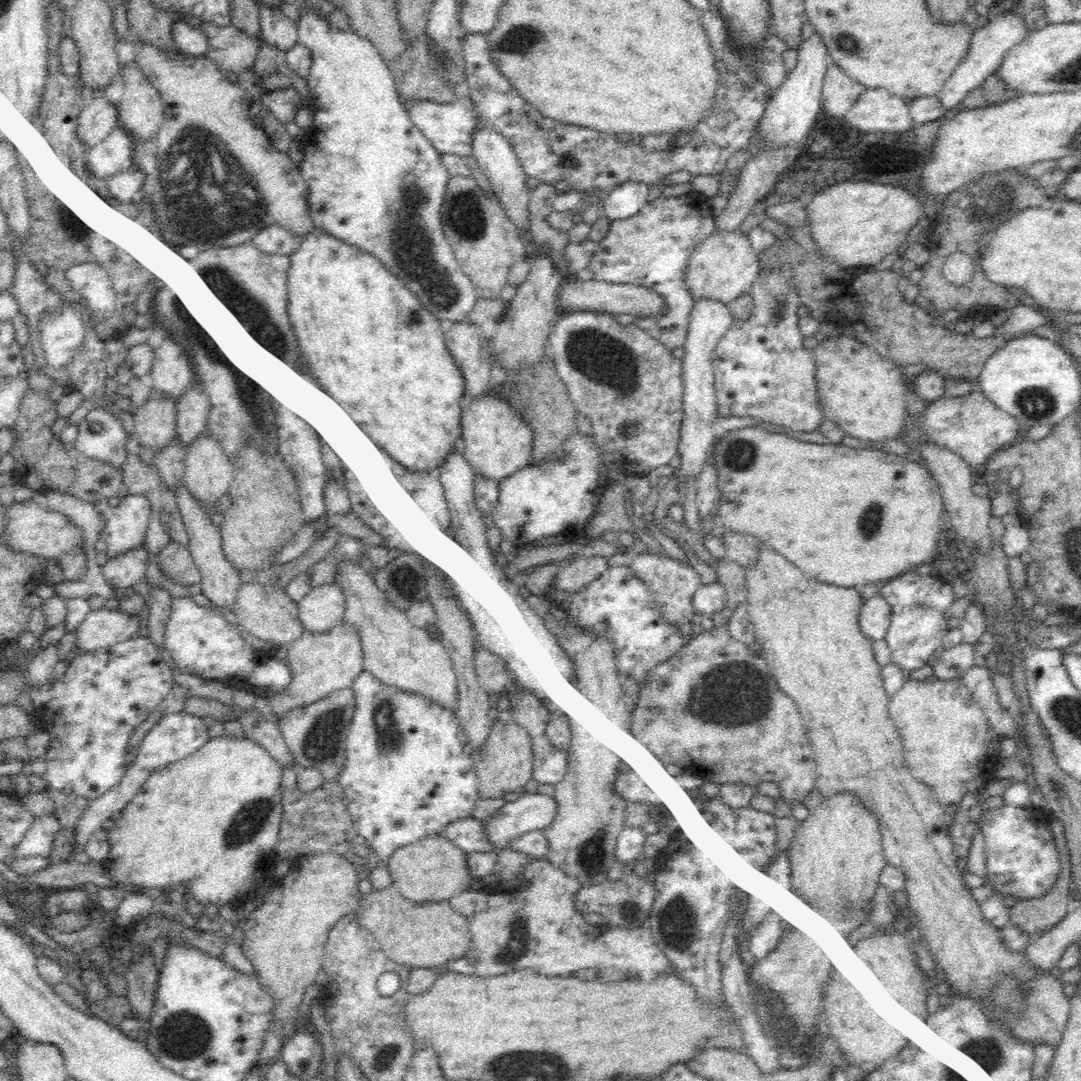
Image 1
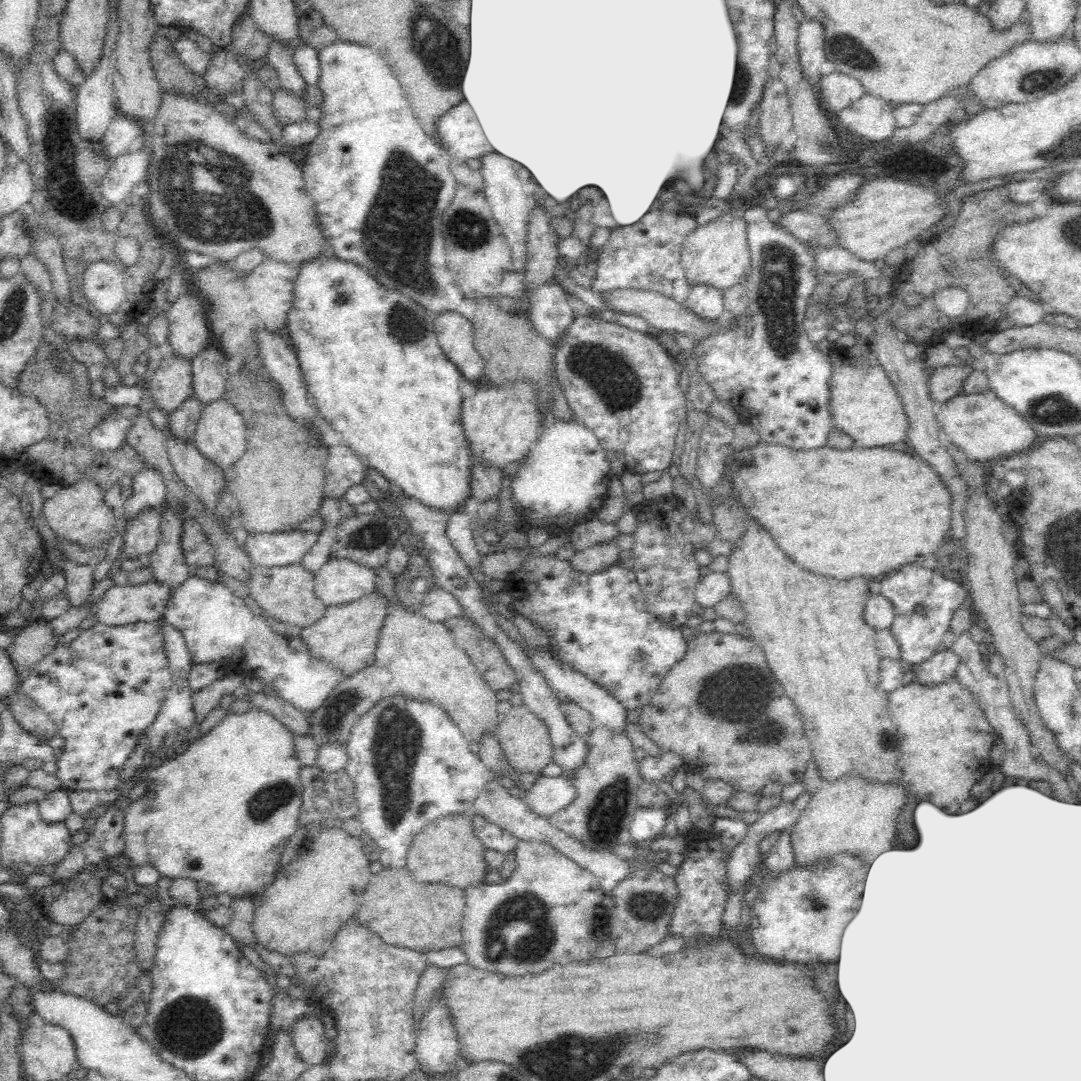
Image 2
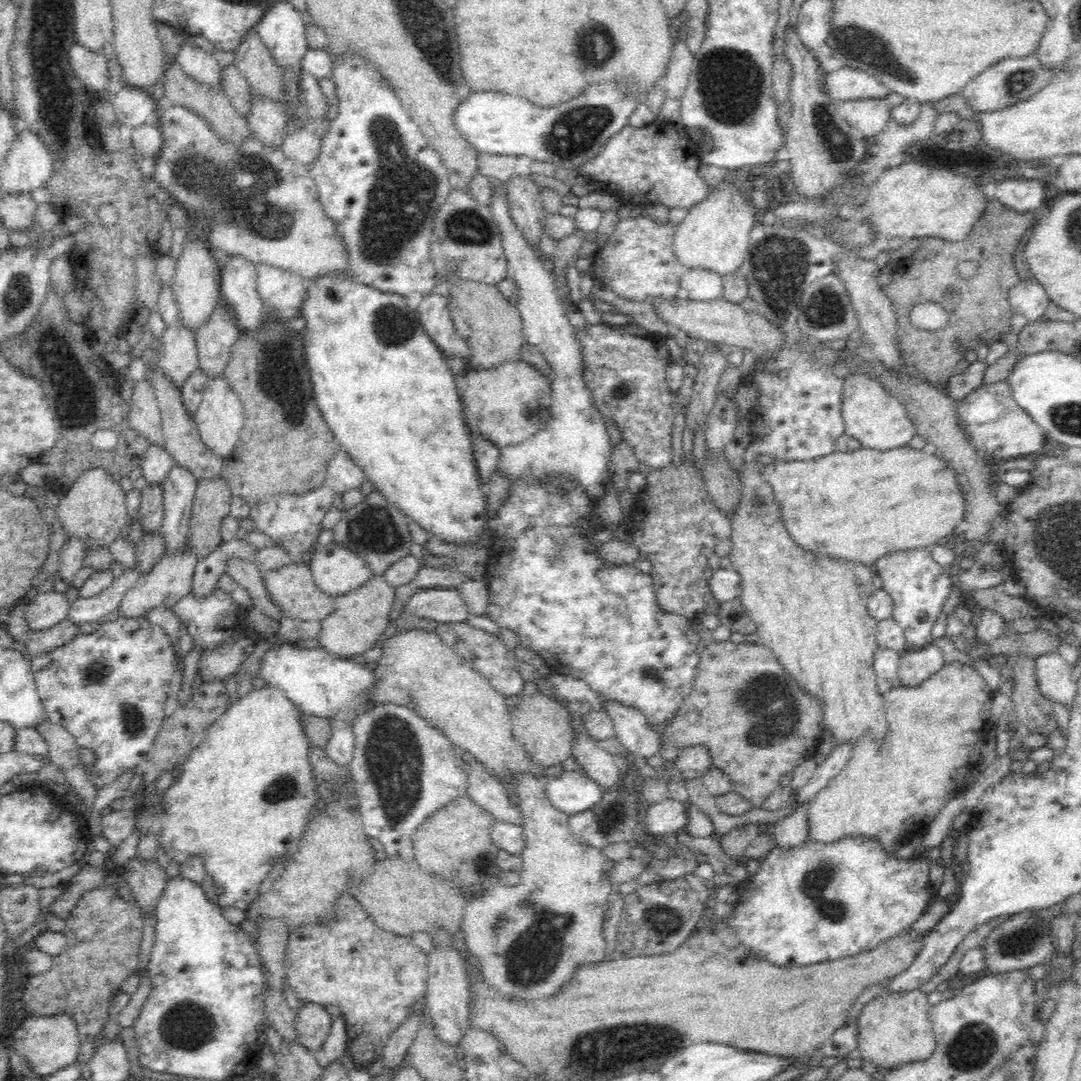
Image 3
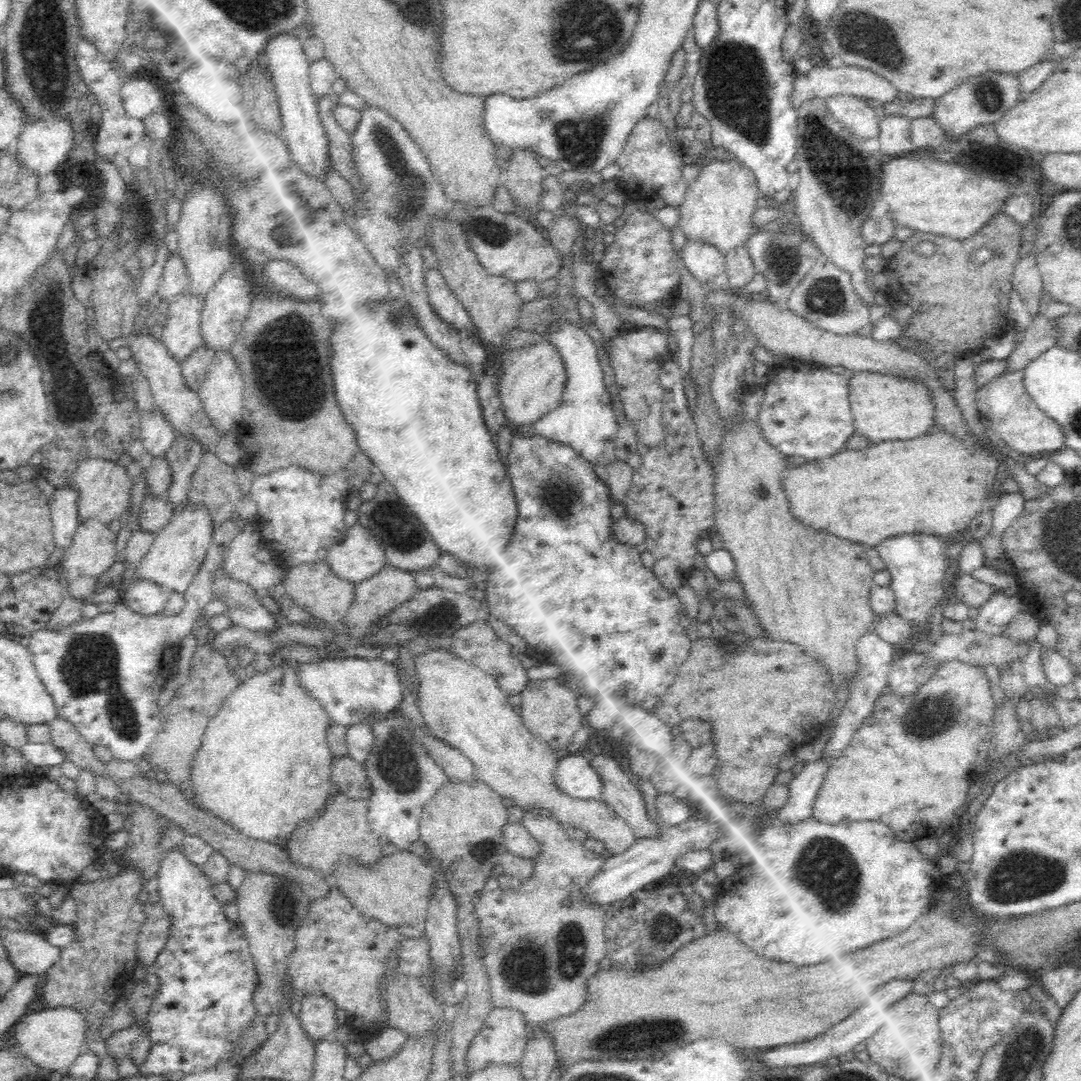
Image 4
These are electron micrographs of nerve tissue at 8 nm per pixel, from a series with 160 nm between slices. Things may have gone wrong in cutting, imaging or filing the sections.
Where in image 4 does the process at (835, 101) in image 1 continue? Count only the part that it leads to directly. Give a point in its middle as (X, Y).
(821, 82)

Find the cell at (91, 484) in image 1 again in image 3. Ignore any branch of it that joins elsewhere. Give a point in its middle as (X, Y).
(84, 397)

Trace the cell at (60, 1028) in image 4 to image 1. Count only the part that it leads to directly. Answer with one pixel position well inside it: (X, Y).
(41, 1066)

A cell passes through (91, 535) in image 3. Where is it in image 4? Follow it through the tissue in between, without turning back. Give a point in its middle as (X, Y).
(104, 486)

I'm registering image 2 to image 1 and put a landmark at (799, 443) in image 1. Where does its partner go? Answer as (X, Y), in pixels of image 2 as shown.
(795, 447)

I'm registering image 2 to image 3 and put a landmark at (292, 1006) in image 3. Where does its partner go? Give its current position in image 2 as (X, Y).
(289, 1008)

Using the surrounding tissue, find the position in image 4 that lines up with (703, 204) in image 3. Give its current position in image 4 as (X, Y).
(706, 199)

